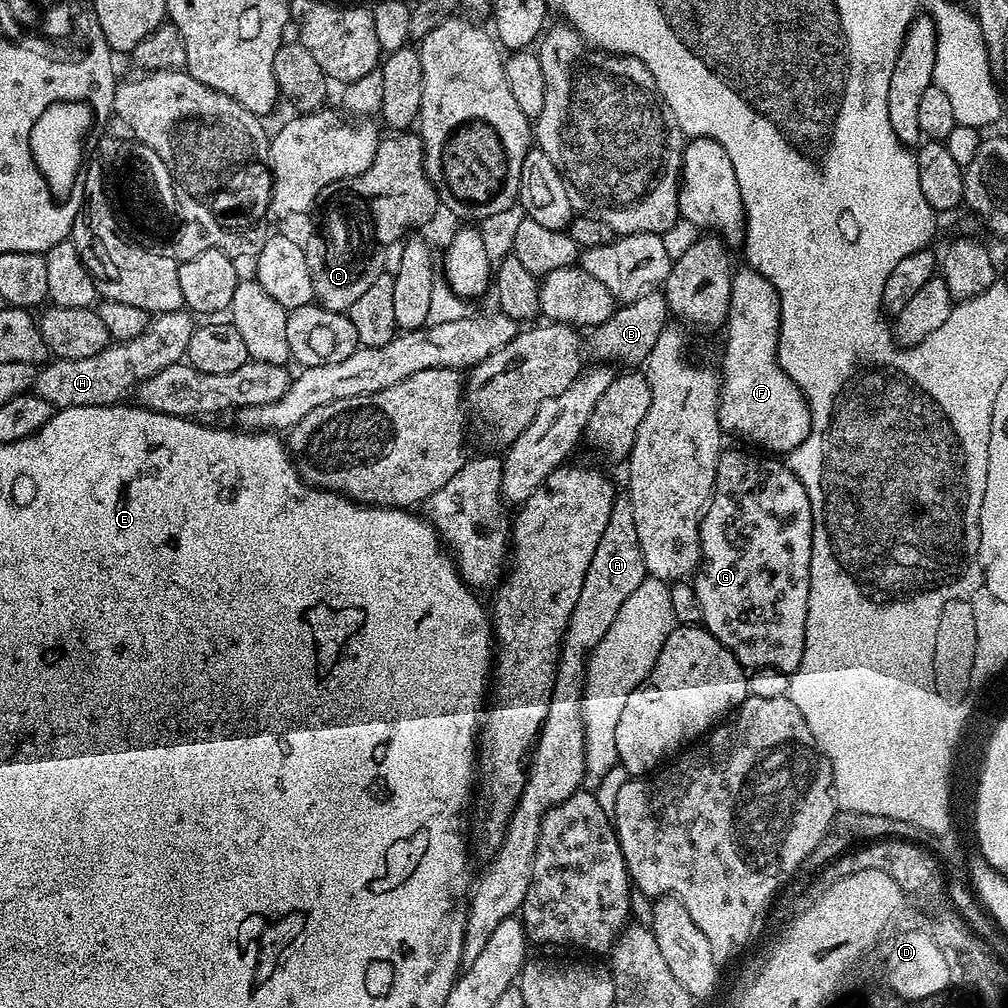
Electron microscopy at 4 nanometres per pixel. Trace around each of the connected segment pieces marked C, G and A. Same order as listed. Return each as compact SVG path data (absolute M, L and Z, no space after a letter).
M333 186L322 190L311 209L312 225L308 228L308 237L303 237L306 266L310 266L310 282L314 282L315 303L328 311L347 313L350 306L385 271L386 264L380 261L376 253L376 228L373 213L369 205L355 191L343 192L343 187Z
M721 451L718 470L716 471L716 488L700 520L700 566L694 576L694 587L698 594L698 606L702 606L702 624L722 646L726 646L738 658L746 670L758 668L776 668L779 672L789 674L796 671L802 662L804 643L806 642L806 614L808 613L808 595L810 594L810 554L812 553L812 511L806 486L792 473L787 463L769 458L764 454L751 456L748 452Z
M620 494L617 495L616 501L614 502L614 506L610 510L610 522L606 522L606 530L602 533L602 538L598 542L598 550L594 550L594 558L590 558L590 570L586 570L586 582L582 582L582 594L578 594L578 603L574 606L574 614L570 614L570 622L568 623L568 629L564 631L564 640L560 643L560 661L558 662L558 666L556 667L556 681L554 682L554 686L552 687L552 701L550 702L550 706L546 710L546 718L544 719L544 724L540 727L540 734L536 737L536 742L534 745L534 751L530 757L530 763L527 765L526 768L526 779L524 782L524 789L522 790L522 794L520 795L520 800L516 804L516 809L512 812L512 817L508 820L508 828L504 832L504 840L500 843L500 847L495 849L494 856L496 858L493 860L492 865L489 866L488 869L484 872L484 877L477 879L475 881L474 887L471 889L470 892L470 901L468 903L468 922L466 924L466 930L464 931L464 945L462 946L462 958L460 959L461 965L467 966L474 962L474 958L478 958L478 954L482 954L482 950L486 947L486 942L490 938L490 934L494 934L495 927L498 926L498 922L502 922L506 918L510 916L516 916L519 913L520 907L524 904L524 899L526 898L526 890L530 886L530 878L532 877L532 863L534 862L534 854L536 853L536 847L538 846L538 834L540 833L540 827L542 826L542 818L546 815L551 808L557 808L559 804L562 802L566 802L566 798L570 798L575 794L575 792L581 791L582 785L580 783L585 783L586 780L586 773L584 770L584 719L582 718L582 697L584 697L584 680L588 676L588 657L591 656L592 651L596 649L598 646L598 642L602 642L602 638L606 638L606 630L610 630L610 626L614 626L614 618L618 618L618 610L622 610L622 602L626 602L626 598L630 598L630 594L634 594L634 590L638 590L638 586L644 581L646 573L644 571L644 563L642 562L642 550L638 546L638 530L634 530L634 510L632 509L632 501L628 499L627 495Z

